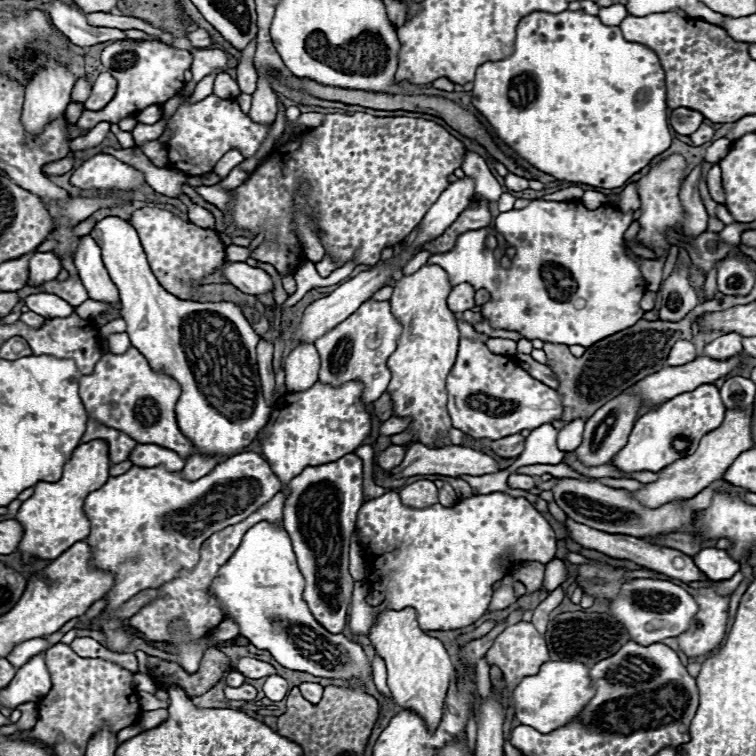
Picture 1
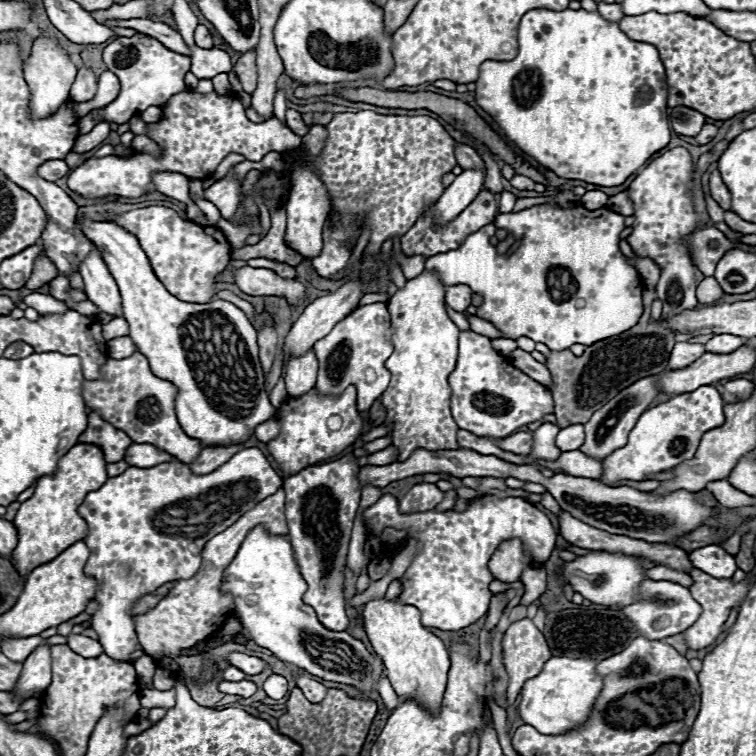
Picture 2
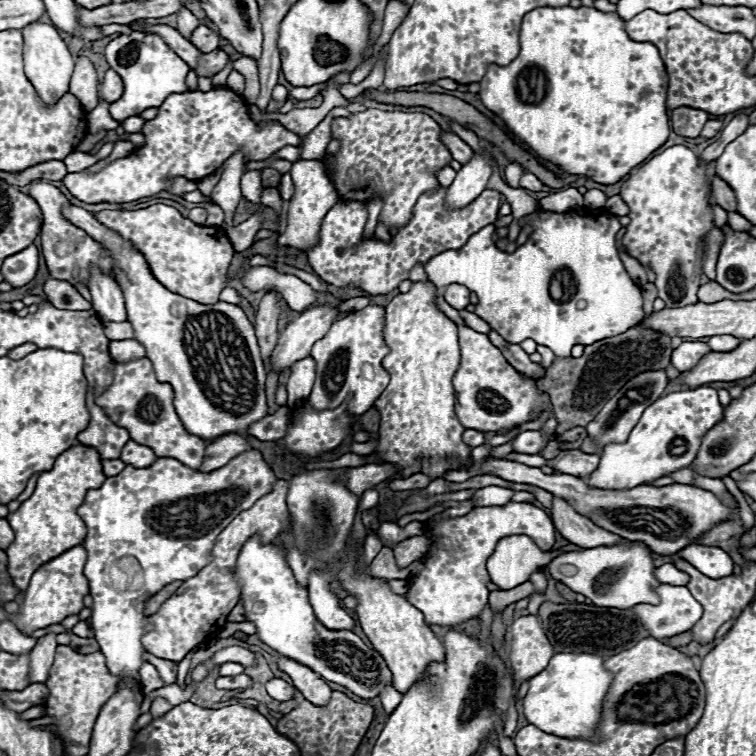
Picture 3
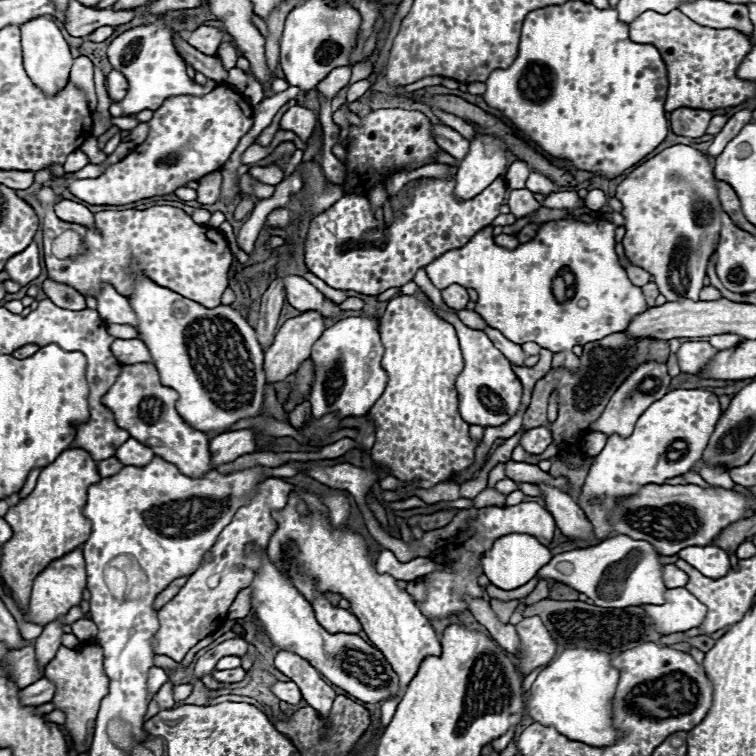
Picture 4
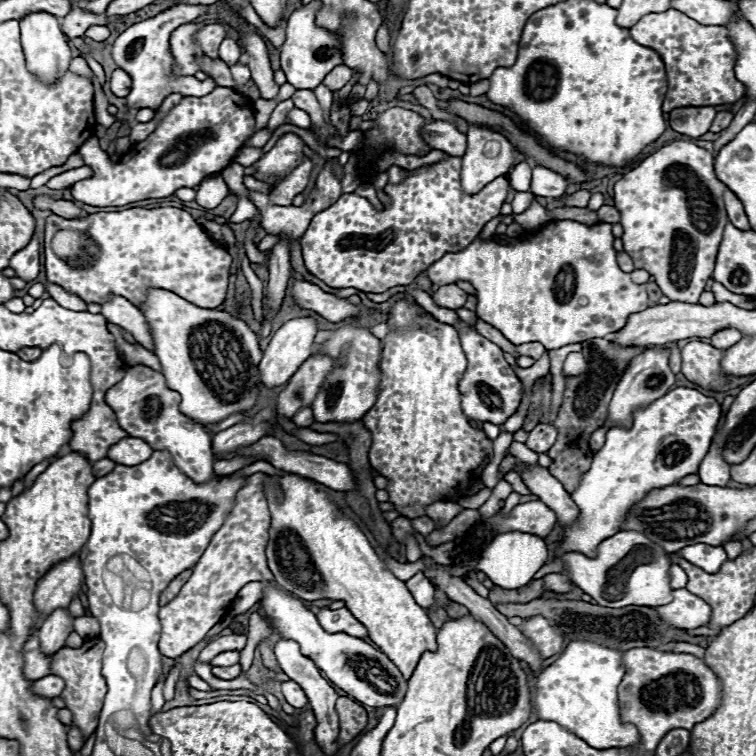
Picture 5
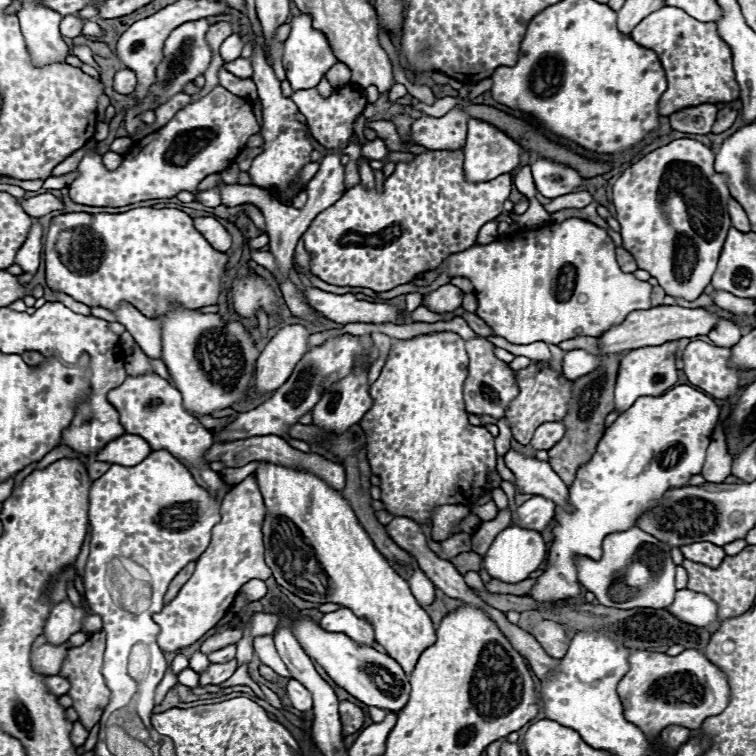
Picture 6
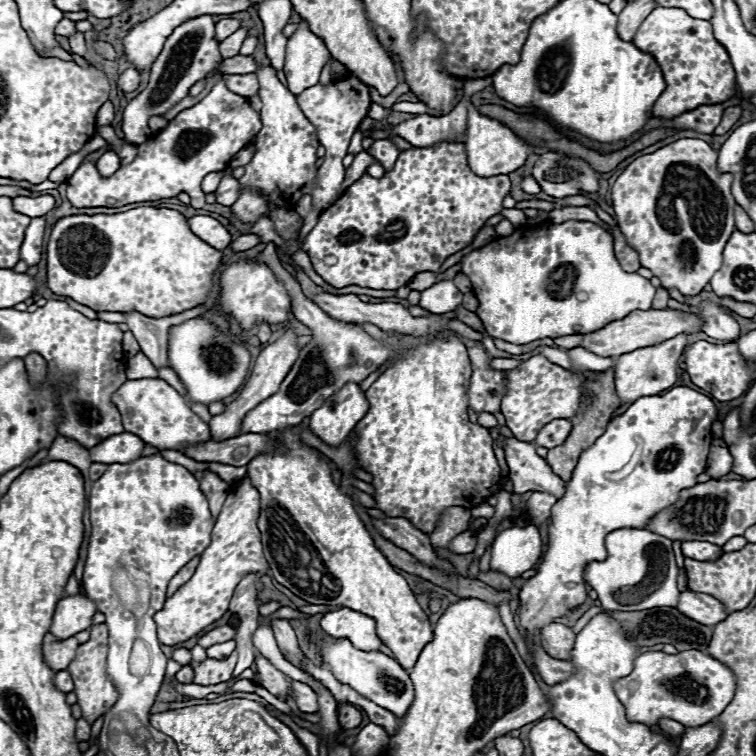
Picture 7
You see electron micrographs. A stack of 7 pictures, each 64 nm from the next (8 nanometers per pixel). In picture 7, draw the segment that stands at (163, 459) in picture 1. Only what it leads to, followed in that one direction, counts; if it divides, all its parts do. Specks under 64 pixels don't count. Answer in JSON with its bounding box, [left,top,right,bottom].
[90,432,146,464]

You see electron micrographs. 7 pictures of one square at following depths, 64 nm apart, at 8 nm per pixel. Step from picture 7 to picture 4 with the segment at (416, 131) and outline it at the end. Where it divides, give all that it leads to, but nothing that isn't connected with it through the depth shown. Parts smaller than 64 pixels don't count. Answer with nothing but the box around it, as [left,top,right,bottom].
[434,126,470,160]

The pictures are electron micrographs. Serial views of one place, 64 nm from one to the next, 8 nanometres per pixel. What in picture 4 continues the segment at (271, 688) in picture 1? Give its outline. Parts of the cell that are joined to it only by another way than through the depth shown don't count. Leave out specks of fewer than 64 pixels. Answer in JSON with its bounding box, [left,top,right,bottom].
[272,682,302,704]

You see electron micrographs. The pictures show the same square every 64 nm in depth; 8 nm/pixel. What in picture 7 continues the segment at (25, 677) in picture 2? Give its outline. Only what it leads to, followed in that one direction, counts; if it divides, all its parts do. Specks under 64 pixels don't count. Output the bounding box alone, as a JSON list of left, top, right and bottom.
[50,594,96,640]

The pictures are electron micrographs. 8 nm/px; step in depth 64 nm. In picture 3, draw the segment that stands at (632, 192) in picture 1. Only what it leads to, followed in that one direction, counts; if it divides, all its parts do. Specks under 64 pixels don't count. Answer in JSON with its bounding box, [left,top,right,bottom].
[606,194,628,216]

